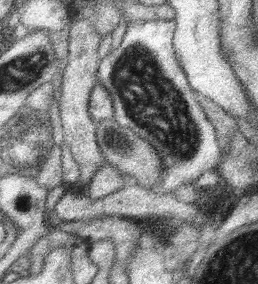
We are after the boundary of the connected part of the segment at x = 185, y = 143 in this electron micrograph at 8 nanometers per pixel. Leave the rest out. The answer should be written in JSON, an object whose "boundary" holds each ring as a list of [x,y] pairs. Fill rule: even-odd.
{"boundary":[[[152,19],[136,21],[126,27],[124,39],[110,55],[100,61],[98,83],[110,93],[114,105],[114,121],[120,127],[132,129],[148,141],[162,159],[162,179],[154,185],[154,193],[168,195],[180,185],[194,185],[206,173],[214,171],[222,157],[216,141],[216,129],[198,103],[198,93],[190,87],[184,69],[180,67],[172,37],[176,21]]]}

